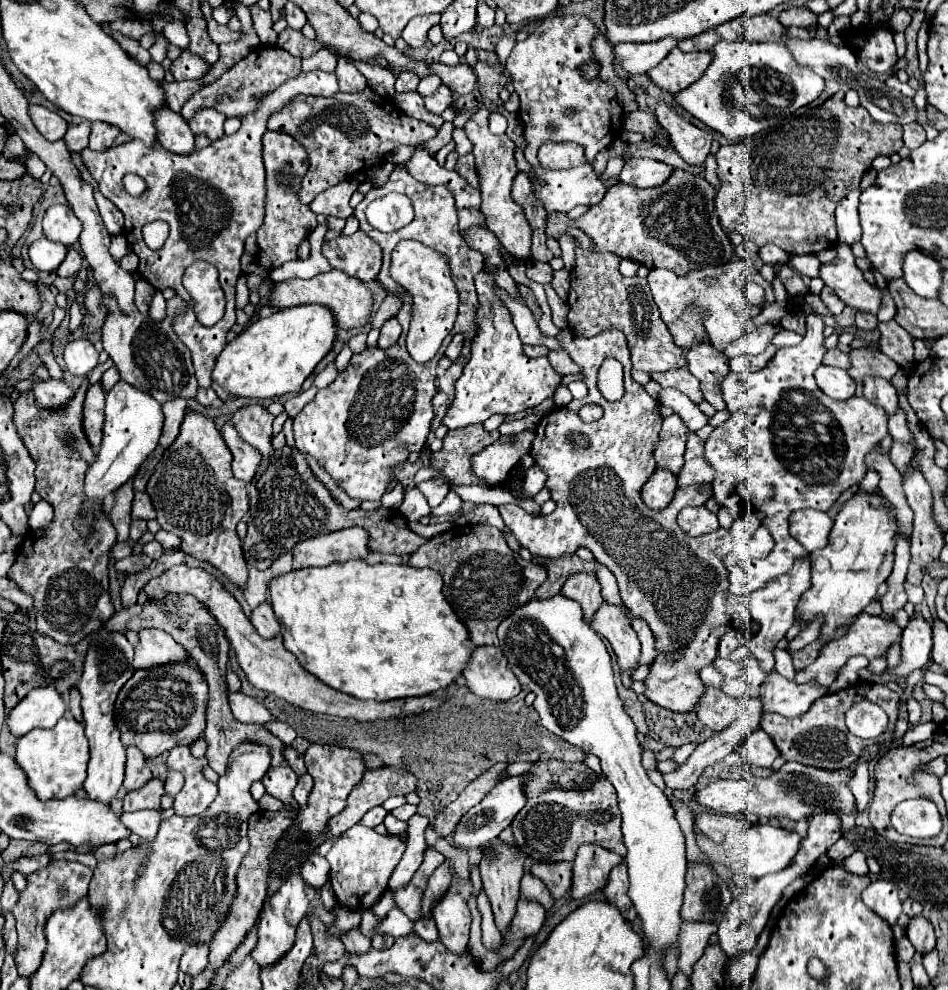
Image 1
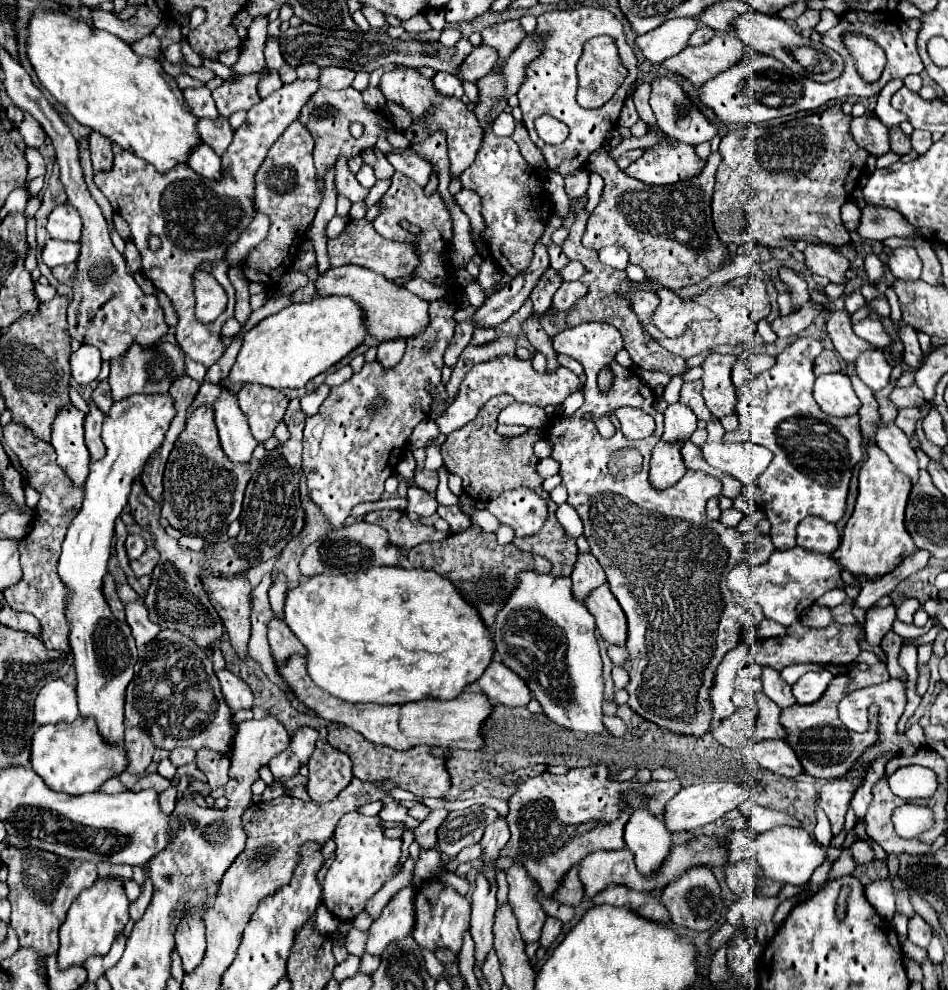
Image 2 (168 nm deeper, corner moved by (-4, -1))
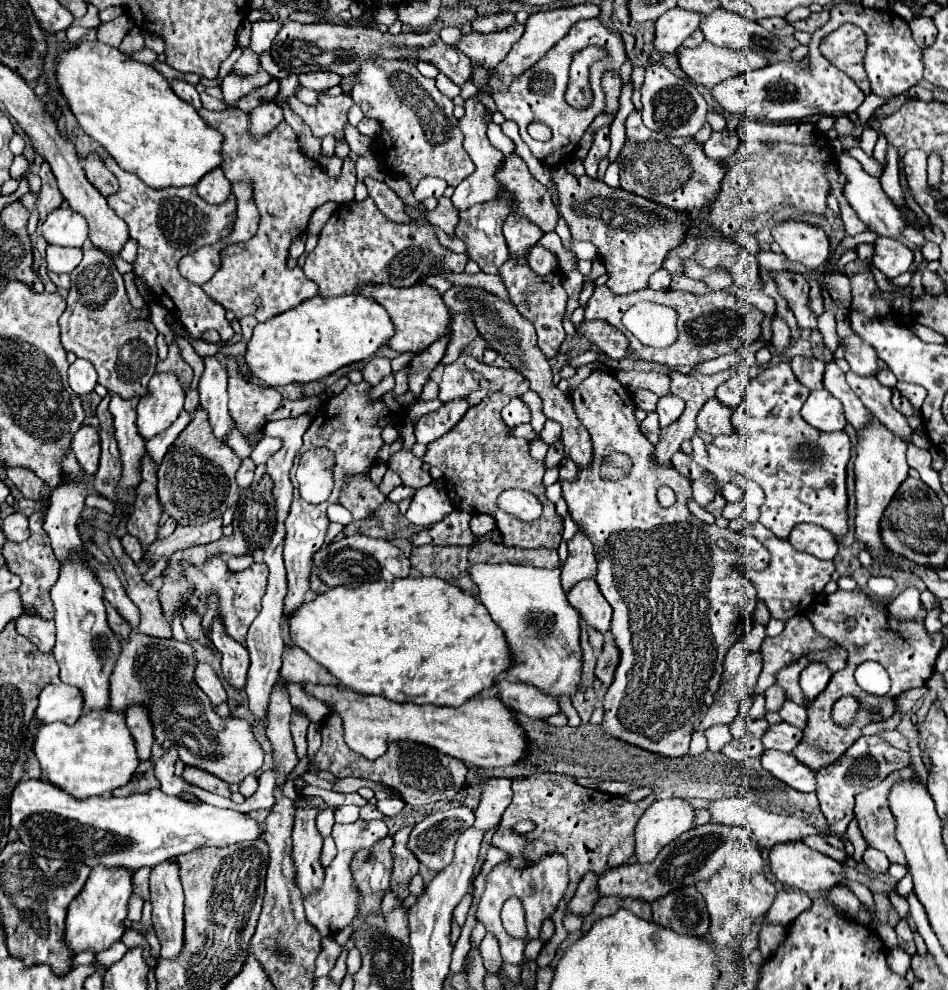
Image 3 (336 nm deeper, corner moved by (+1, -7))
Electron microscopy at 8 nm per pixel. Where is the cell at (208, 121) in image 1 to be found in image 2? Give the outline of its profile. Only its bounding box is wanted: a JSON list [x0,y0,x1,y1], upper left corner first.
[184,86,218,118]

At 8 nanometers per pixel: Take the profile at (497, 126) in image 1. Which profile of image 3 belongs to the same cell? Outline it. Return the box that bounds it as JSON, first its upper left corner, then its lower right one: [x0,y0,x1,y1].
[487,124,515,156]

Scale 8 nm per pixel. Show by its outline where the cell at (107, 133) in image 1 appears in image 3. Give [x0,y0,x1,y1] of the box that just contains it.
[83,152,119,196]

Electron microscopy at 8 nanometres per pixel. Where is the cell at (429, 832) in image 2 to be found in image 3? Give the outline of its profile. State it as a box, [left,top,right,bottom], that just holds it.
[391,826,419,900]

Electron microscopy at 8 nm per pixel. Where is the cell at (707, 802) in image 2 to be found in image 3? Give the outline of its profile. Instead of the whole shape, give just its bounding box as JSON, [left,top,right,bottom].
[635,798,695,864]

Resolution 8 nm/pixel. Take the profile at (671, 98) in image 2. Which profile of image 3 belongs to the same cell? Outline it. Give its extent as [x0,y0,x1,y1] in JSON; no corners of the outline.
[641,64,707,138]

